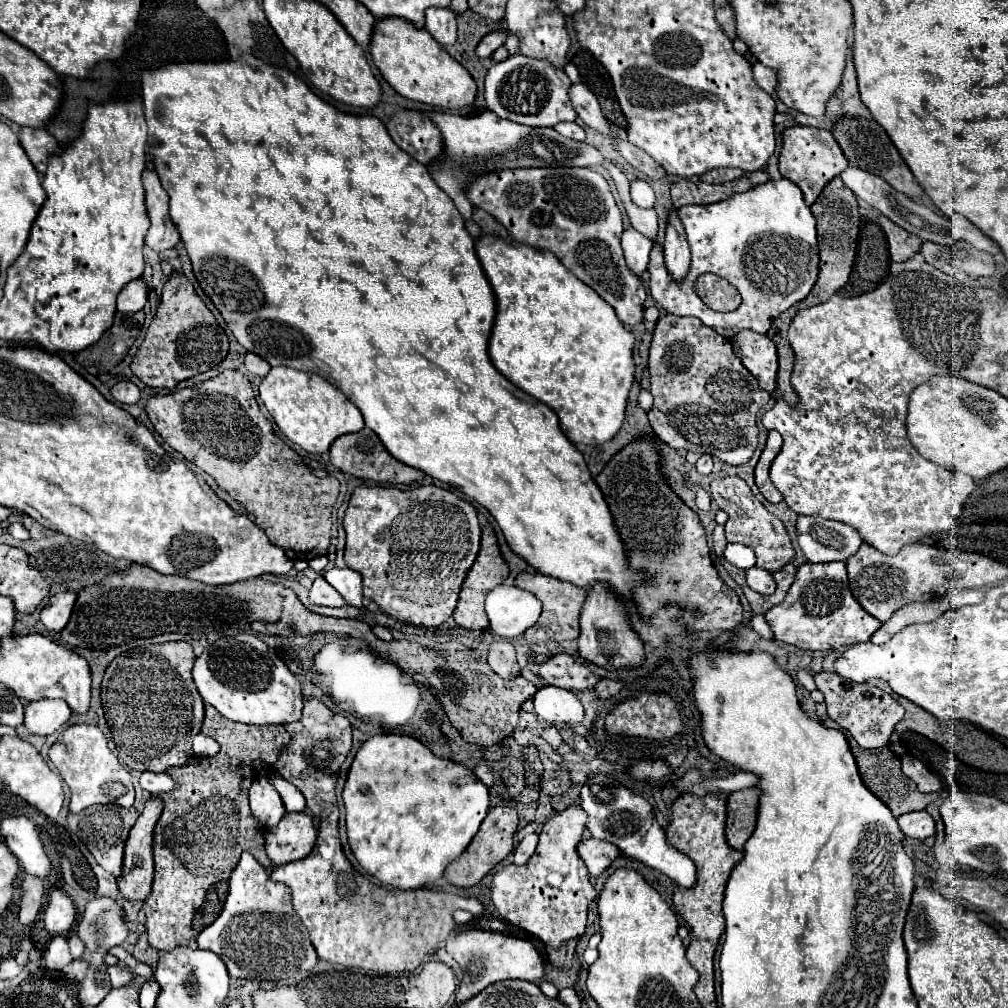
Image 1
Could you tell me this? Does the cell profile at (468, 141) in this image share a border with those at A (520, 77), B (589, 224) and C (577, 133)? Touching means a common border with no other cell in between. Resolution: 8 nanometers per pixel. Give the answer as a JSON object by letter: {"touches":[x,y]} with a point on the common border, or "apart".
{"A":{"touches":[517,122]},"B":{"touches":[521,168]},"C":{"touches":[566,137]}}

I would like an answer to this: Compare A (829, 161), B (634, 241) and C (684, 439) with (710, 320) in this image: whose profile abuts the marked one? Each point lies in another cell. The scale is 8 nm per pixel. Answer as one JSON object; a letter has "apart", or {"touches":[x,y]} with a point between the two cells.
{"A":{"touches":[798,188]},"B":{"touches":[648,256]},"C":{"touches":[718,331]}}

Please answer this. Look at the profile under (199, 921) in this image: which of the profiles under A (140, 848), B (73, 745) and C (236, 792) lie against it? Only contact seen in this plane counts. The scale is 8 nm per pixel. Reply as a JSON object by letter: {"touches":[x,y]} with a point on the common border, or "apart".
{"A":"apart","B":"apart","C":{"touches":[205,894]}}

